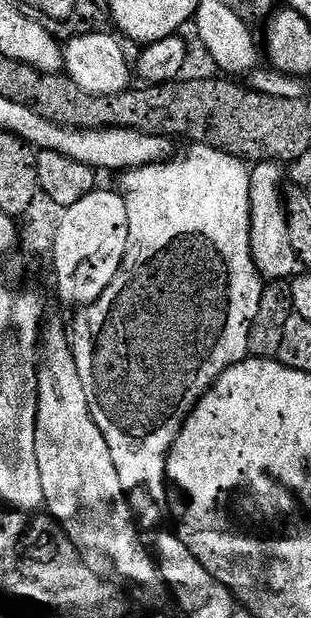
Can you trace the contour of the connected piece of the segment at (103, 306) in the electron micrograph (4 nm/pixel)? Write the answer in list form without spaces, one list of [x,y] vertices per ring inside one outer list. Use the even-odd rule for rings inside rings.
[[[205,143],[189,146],[186,157],[179,161],[166,159],[161,163],[145,165],[140,171],[142,177],[142,222],[131,224],[130,242],[126,248],[126,258],[122,260],[120,271],[106,290],[93,305],[85,306],[82,313],[72,321],[72,348],[76,367],[80,371],[80,383],[84,383],[84,392],[88,395],[88,411],[96,419],[96,427],[112,451],[112,463],[116,463],[116,475],[120,475],[120,487],[124,487],[126,498],[130,500],[135,518],[143,526],[154,525],[166,513],[166,460],[174,440],[180,435],[186,416],[198,406],[198,400],[218,382],[218,376],[228,371],[236,363],[247,360],[250,352],[250,324],[256,319],[260,307],[264,278],[254,262],[252,243],[250,242],[250,173],[251,166],[241,157],[223,153]]]

